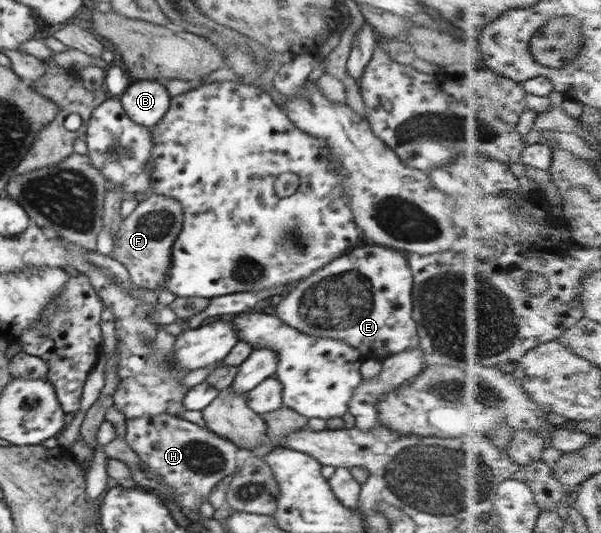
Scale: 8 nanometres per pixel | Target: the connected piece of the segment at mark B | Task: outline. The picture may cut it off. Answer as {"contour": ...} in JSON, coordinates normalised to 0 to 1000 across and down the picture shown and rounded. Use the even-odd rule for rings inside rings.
{"contour":[[[220,150],[198,189],[215,223],[251,242],[273,223],[285,184],[270,150]]]}

